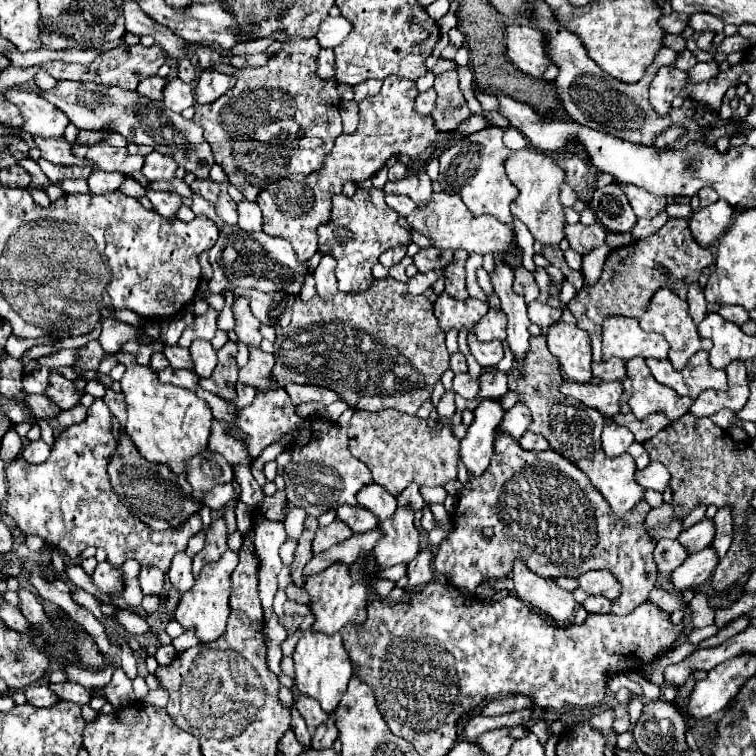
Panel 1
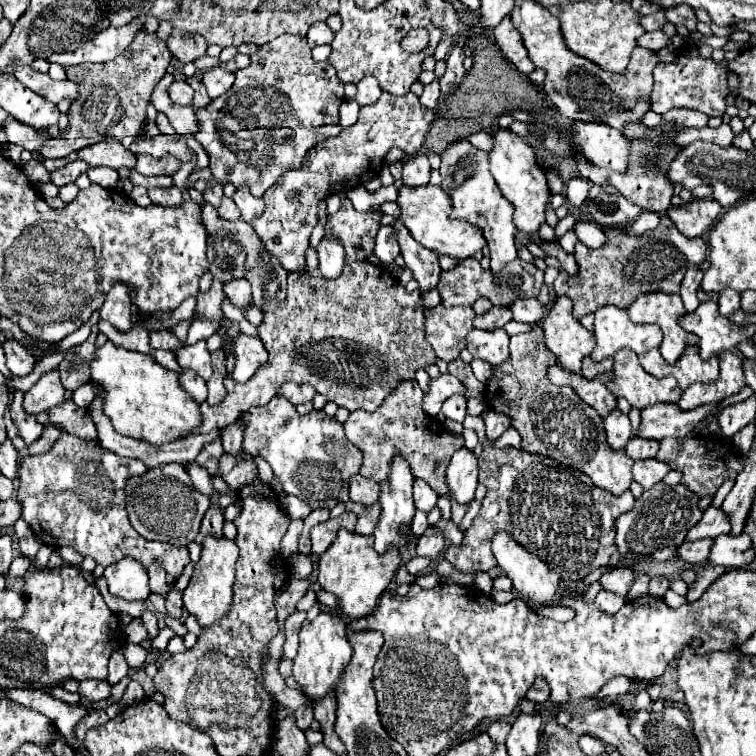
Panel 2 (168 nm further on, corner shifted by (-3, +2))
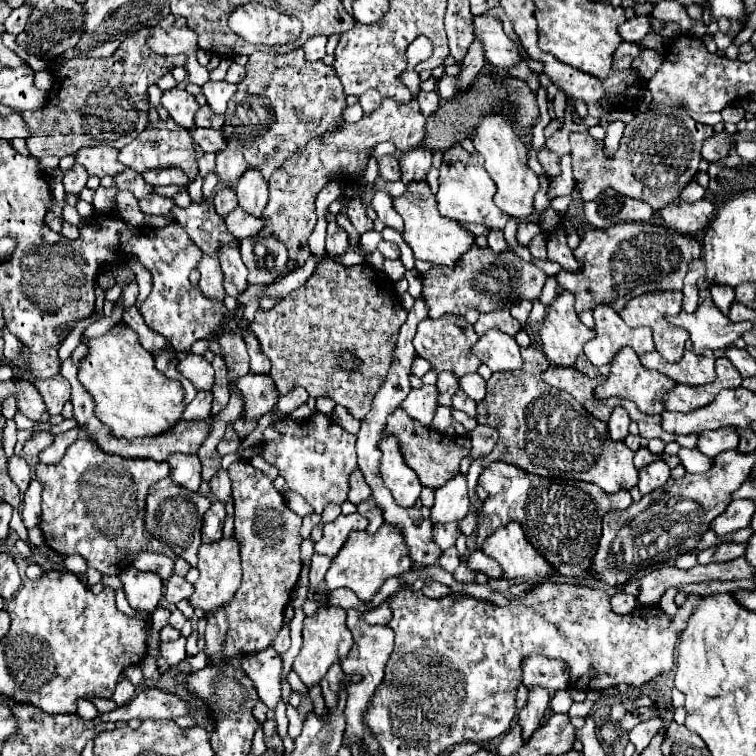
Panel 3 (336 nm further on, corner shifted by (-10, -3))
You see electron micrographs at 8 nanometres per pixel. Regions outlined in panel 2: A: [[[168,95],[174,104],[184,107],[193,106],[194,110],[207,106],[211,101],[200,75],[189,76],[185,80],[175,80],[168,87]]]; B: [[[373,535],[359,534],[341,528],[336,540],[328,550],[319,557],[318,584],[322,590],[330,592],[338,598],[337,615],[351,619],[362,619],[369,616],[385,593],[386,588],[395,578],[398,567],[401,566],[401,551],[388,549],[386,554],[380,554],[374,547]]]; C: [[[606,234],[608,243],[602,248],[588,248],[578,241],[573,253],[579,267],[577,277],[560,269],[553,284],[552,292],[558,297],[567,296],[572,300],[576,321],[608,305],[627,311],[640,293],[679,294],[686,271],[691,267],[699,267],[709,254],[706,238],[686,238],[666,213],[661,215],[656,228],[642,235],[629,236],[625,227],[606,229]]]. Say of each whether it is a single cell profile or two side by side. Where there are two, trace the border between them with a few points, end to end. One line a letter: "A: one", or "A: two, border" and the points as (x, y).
A: two, border (185, 80), (193, 90), (193, 105)
B: one
C: one

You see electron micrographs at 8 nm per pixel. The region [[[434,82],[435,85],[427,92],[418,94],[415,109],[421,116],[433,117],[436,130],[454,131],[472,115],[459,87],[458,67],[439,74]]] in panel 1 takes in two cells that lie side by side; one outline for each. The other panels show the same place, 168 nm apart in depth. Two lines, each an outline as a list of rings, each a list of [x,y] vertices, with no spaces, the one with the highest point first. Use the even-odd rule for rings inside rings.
[[[458,67],[439,74],[434,82],[436,102],[430,116],[433,117],[435,129],[445,133],[454,131],[472,115],[459,87]]]
[[[429,88],[427,92],[421,92],[418,94],[415,100],[415,109],[417,113],[421,113],[421,116],[428,116],[435,108],[436,92],[435,89]]]

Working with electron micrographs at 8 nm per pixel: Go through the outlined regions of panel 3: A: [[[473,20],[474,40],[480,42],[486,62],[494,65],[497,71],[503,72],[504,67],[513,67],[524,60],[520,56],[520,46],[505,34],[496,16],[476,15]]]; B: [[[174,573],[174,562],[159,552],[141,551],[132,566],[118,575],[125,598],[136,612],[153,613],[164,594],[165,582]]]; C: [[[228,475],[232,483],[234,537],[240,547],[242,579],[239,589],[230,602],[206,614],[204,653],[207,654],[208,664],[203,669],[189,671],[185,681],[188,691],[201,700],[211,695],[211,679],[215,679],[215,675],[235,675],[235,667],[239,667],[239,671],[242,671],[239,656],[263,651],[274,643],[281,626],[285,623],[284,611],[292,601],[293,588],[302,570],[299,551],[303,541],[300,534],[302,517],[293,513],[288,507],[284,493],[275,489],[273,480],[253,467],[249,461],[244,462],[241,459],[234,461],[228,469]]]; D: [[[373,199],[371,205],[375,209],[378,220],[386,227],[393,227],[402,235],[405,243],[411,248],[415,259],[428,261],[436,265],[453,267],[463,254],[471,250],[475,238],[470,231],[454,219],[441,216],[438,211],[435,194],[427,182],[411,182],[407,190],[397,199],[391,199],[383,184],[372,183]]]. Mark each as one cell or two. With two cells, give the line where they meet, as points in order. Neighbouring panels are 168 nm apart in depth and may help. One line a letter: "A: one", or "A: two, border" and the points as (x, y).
A: one
B: two, border (132, 566), (139, 570), (155, 572), (164, 582)
C: one
D: two, border (393, 199), (391, 201), (392, 207), (402, 219), (401, 233)

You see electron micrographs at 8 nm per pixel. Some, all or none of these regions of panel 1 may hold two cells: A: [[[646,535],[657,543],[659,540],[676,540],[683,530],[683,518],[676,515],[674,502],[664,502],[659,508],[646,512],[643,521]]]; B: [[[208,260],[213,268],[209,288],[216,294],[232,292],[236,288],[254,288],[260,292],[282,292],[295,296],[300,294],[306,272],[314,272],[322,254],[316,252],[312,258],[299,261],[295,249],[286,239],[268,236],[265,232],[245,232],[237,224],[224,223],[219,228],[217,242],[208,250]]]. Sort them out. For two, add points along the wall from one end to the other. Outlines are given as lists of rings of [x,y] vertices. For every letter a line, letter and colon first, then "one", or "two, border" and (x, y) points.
A: one
B: one

